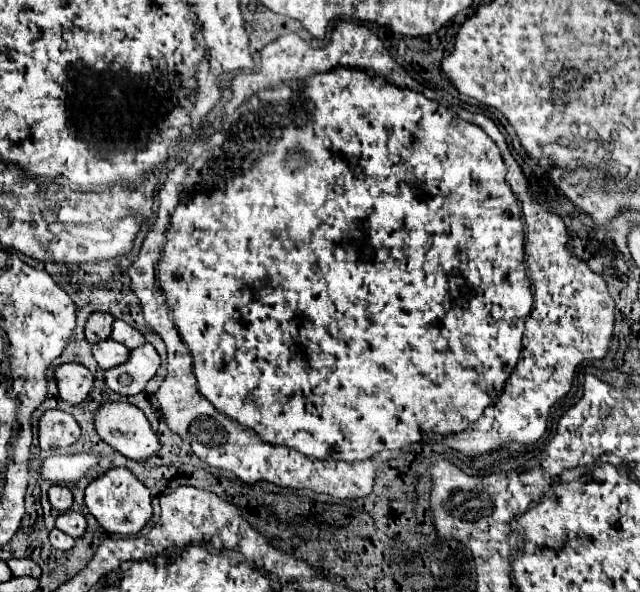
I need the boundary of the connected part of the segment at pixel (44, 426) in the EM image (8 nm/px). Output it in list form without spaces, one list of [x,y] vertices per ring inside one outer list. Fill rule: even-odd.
[[[46,411],[38,421],[38,439],[42,449],[64,449],[78,441],[80,425],[64,411]]]

